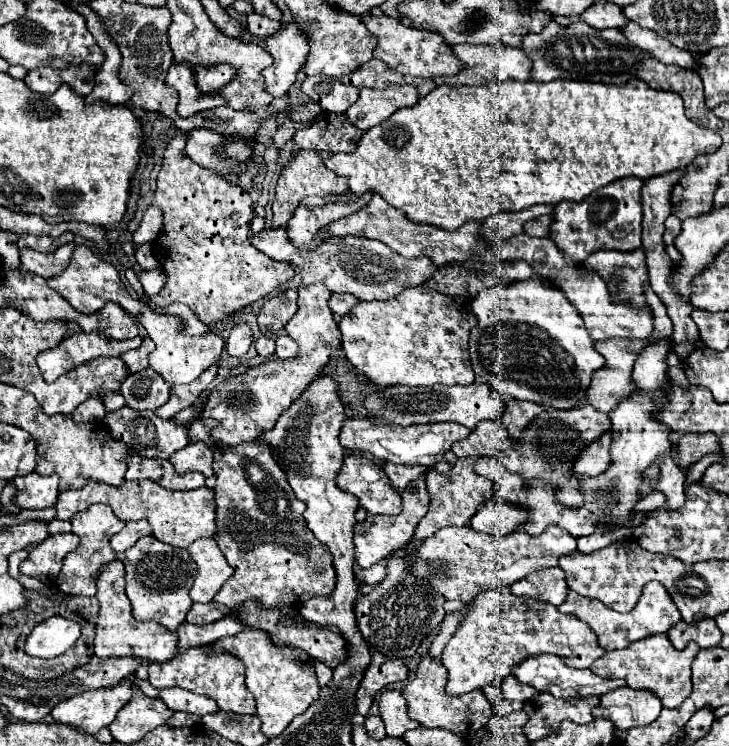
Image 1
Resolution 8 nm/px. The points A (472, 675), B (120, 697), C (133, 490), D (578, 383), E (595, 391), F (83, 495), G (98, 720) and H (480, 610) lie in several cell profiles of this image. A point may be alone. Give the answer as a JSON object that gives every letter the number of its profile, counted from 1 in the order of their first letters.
{"A":1,"B":2,"C":3,"D":4,"E":5,"F":3,"G":2,"H":1}

